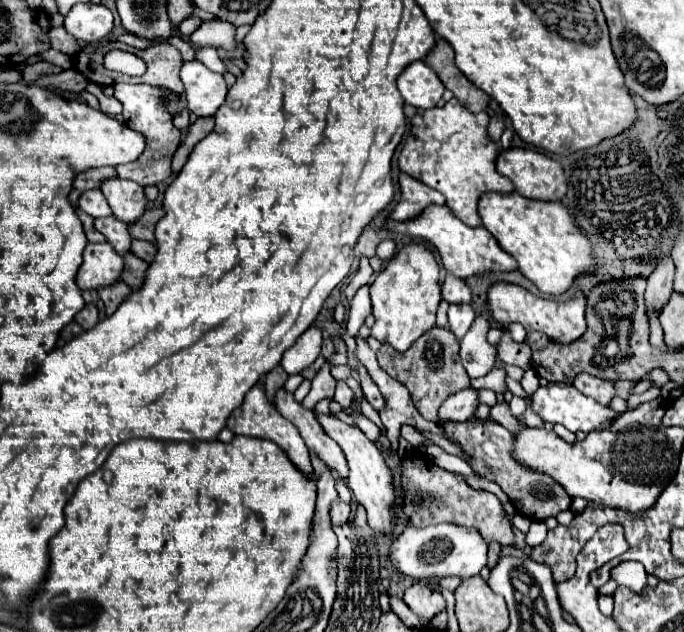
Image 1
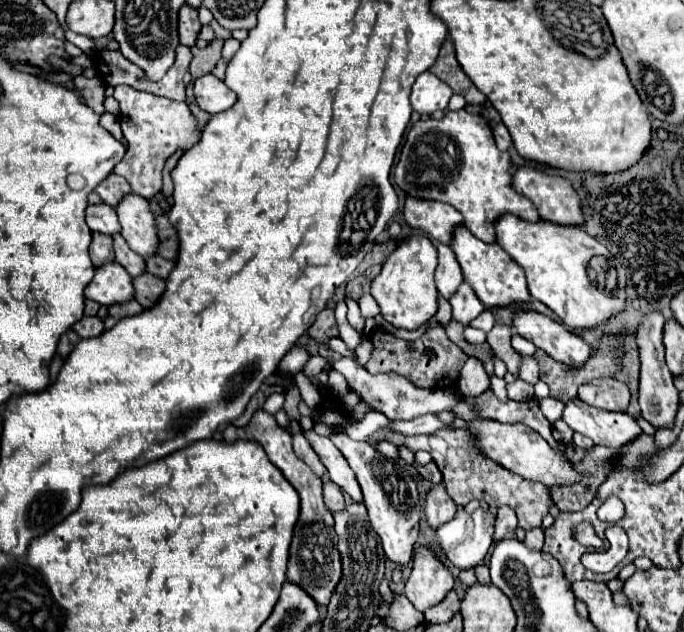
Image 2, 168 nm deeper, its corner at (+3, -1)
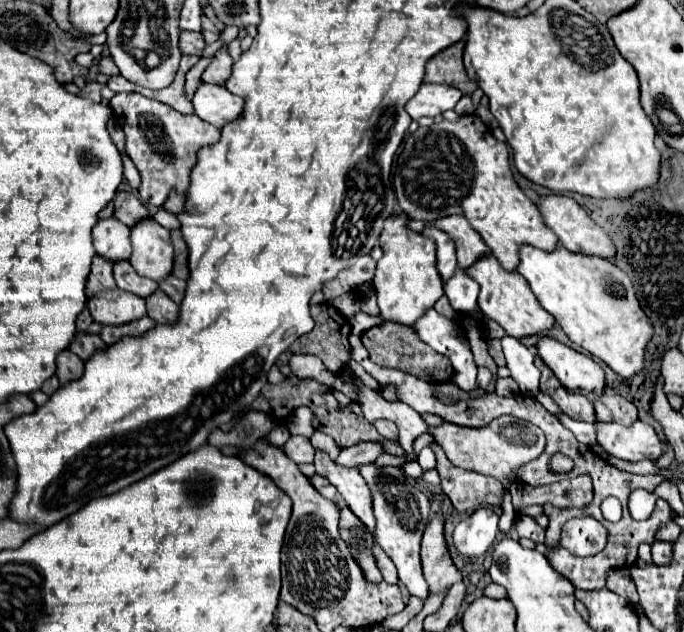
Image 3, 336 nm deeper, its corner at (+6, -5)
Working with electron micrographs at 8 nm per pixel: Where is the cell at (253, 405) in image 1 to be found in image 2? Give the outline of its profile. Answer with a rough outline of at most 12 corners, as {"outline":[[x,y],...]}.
{"outline":[[257,411],[223,439],[257,441],[301,499],[287,581],[325,609],[341,581],[321,479],[291,433]]}

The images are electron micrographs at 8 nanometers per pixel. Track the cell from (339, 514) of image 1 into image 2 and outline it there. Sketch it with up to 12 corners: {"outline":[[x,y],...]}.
{"outline":[[333,481],[323,483],[323,499],[331,513],[345,507],[343,493]]}

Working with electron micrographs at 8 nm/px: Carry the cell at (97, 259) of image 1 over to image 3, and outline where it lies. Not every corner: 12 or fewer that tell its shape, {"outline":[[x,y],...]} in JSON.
{"outline":[[120,287],[88,299],[94,321],[122,325],[146,315],[144,299]]}

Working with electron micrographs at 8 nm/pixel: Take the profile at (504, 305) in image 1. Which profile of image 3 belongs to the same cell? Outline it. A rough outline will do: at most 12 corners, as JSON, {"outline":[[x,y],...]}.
{"outline":[[548,335],[538,337],[538,357],[560,383],[590,401],[606,385],[592,357]]}

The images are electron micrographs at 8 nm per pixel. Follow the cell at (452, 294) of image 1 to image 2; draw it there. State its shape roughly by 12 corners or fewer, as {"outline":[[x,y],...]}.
{"outline":[[439,245],[435,283],[449,299],[463,275],[451,247]]}

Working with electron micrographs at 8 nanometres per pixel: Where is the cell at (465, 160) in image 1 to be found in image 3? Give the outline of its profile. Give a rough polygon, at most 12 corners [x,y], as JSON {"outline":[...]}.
{"outline":[[478,115],[418,127],[394,169],[410,219],[466,215],[504,269],[558,237]]}

